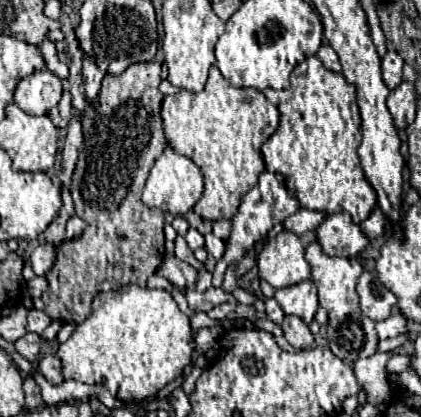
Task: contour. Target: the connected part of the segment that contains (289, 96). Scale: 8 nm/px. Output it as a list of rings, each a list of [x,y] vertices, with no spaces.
[[[309,57],[297,65],[290,82],[287,91],[263,91],[271,103],[277,103],[281,113],[279,129],[261,147],[267,169],[287,179],[301,207],[329,215],[347,211],[357,223],[365,221],[377,205],[377,193],[367,181],[357,155],[361,117],[355,85],[347,83],[341,73],[325,69],[319,57]]]

